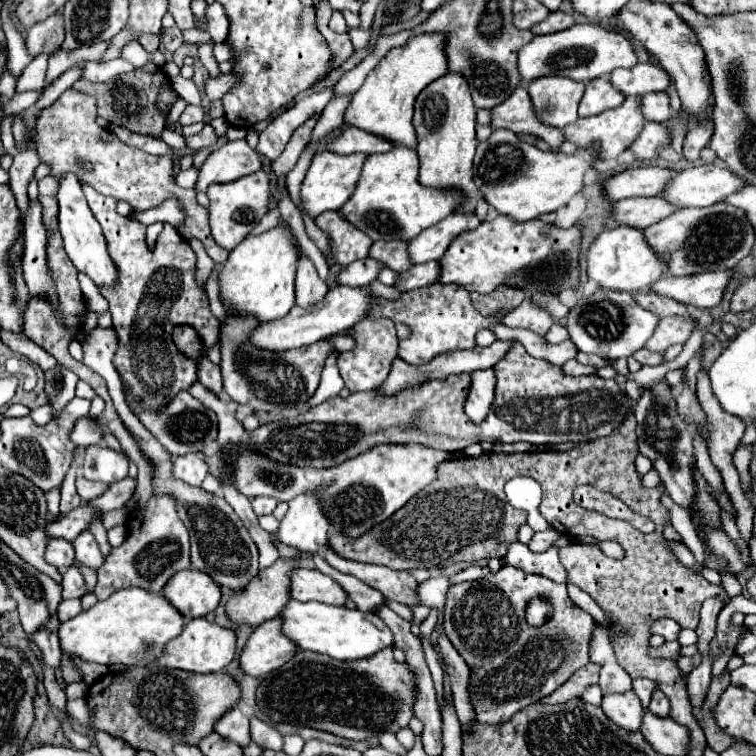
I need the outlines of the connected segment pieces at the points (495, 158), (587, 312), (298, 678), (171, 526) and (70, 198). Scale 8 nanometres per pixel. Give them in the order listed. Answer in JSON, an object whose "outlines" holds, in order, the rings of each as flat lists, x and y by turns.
{"outlines":[[[495,129,491,137,477,145,475,153,475,185,483,193,485,201,495,207,497,213,509,215,519,221,537,219,539,215,565,207,567,201,581,193,585,183,585,171,595,169,599,161,599,145,593,143,587,149,577,149,573,155,539,151,535,145,523,143,513,131]],[[601,289,591,297,583,297,567,315,567,331,569,339,575,343,579,351,595,353,603,359,621,359,631,357,635,351,643,349,647,341,653,337,655,327,661,317,639,307,631,293]],[[391,647,373,655,373,659,361,659,361,661,335,661,321,653,299,651,283,667,265,675,265,679,257,687,257,705,271,721,275,723,287,721,295,725,323,729,333,735,355,741,367,741,371,745,377,745,381,731,397,733,399,729,409,727,411,717,415,717,413,713,415,699,417,699,417,675,407,663,397,663,393,659]],[[157,495,153,497,143,511,137,511,129,521,127,521,127,539,119,545,119,547,113,547,109,557,105,559,105,565,99,567,97,571,97,585,93,589,93,593,97,595,99,601,103,599,109,599,115,591,119,589,127,589,127,587,141,587,141,589,147,589,147,591,153,591,153,593,159,593,165,583,177,573,177,571,183,571,183,569,189,569,189,533,187,533,187,527,183,525,183,521,179,519,177,515,177,503,173,499,173,495]],[[63,175,61,177,57,200,59,231,62,239,65,239,65,251,71,259,71,263,77,267,77,271,85,273,97,287,113,287,119,279,119,269,113,263,113,259,109,257,109,251,107,251,107,245,105,245,107,241,103,237,101,225,93,217,77,177,73,177,73,175]]]}

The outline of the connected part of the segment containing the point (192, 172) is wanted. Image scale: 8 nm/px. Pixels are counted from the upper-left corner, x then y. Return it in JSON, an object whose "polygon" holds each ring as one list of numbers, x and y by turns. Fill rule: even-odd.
{"polygon":[[191,165,189,169,180,171,179,175,176,177,176,183,184,189,193,188,197,181,198,175,199,169,197,169,195,165]]}

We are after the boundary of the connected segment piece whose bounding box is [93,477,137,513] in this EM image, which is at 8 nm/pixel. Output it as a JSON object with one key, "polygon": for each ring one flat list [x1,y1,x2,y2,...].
{"polygon":[[125,477,123,481,113,483,101,499,93,501,93,505,97,505,97,509,101,509,103,513,111,511,111,509,123,509,127,505,127,501,133,497,135,487,137,487,137,479]]}

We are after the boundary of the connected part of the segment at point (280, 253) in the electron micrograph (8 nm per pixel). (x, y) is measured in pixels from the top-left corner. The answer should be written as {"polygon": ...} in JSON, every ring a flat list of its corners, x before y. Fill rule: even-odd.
{"polygon":[[277,225,261,235,245,237,229,255,223,271,219,273,219,287,223,305,231,311,255,315,259,321,281,319,295,305,295,273,299,265,299,245,293,229]]}

